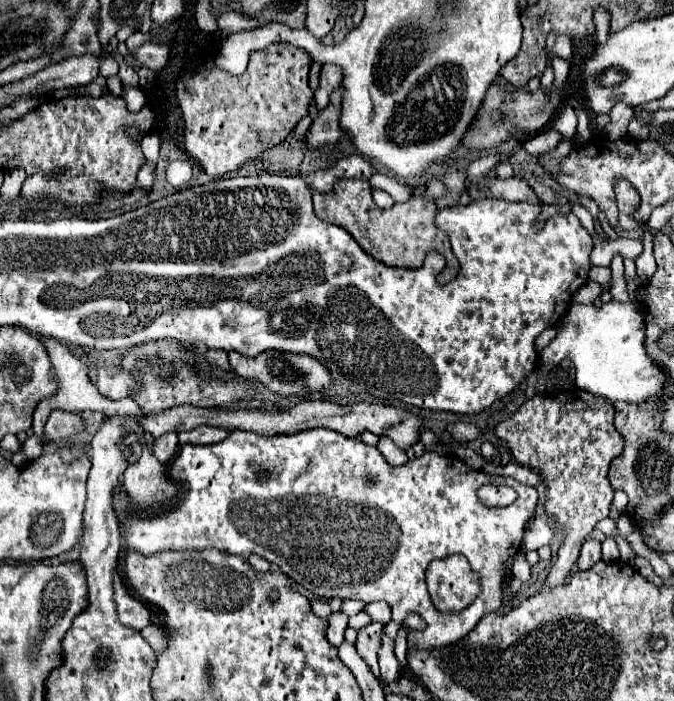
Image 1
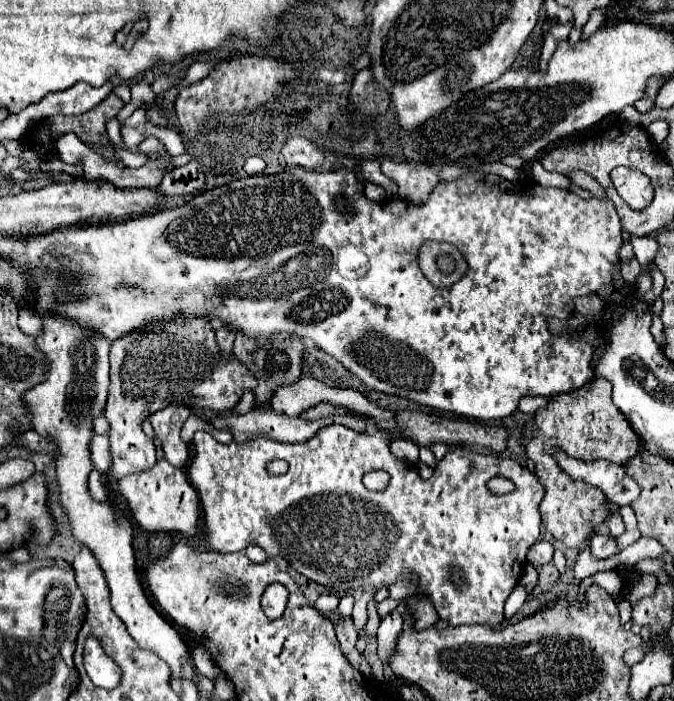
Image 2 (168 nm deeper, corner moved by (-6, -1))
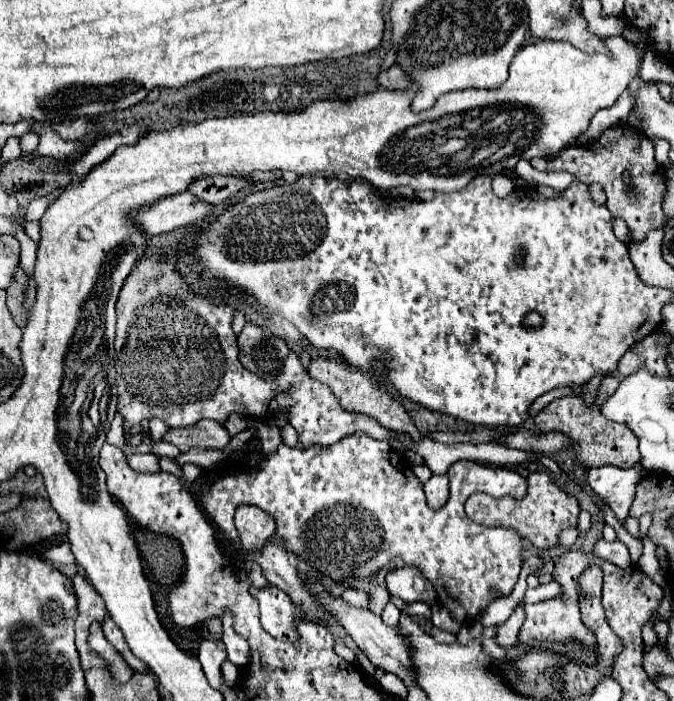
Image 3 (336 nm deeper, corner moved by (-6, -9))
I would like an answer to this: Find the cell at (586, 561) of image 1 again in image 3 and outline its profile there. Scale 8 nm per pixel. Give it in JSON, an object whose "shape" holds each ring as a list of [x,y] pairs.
{"shape":[[[600,539],[600,541],[596,543],[596,547],[594,547],[594,553],[596,553],[598,557],[610,561],[610,563],[616,563],[616,565],[622,567],[622,569],[626,569],[626,567],[632,565],[630,555],[628,555],[628,549],[626,549],[626,545],[624,545],[622,541],[608,543],[608,541]]]}

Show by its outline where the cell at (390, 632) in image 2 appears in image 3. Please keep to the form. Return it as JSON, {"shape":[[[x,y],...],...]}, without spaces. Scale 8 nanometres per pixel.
{"shape":[[[388,601],[386,607],[384,607],[384,611],[382,611],[382,621],[384,621],[388,627],[396,627],[398,617],[400,617],[400,609],[398,609],[392,601]]]}

